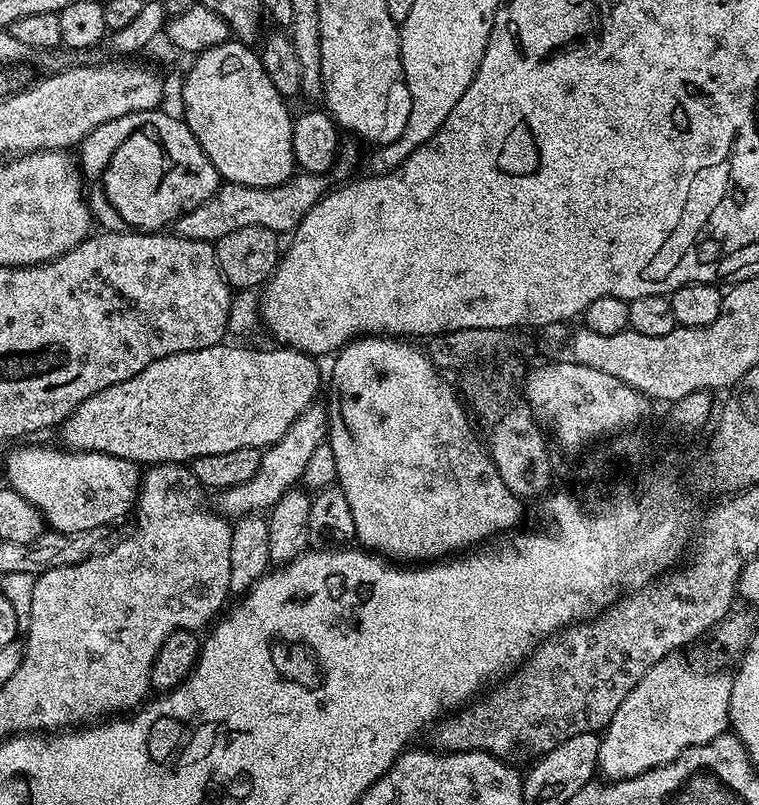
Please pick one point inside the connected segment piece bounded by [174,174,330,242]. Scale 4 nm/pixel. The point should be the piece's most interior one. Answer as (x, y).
(280, 209)

